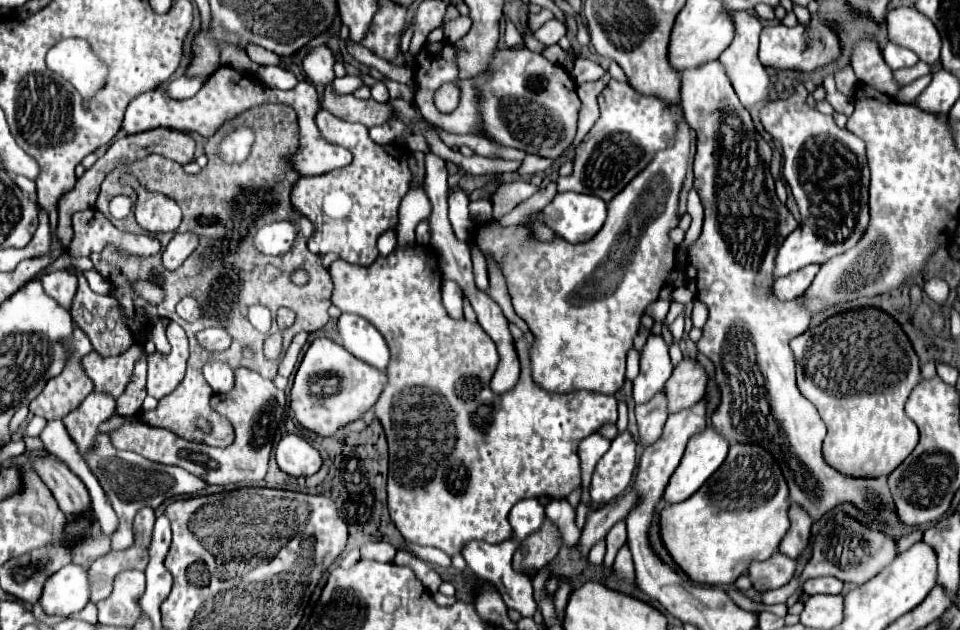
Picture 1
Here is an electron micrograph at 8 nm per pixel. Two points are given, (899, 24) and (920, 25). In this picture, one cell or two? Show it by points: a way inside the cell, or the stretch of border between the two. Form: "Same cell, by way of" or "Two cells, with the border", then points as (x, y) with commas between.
Same cell, by way of (909, 25)

